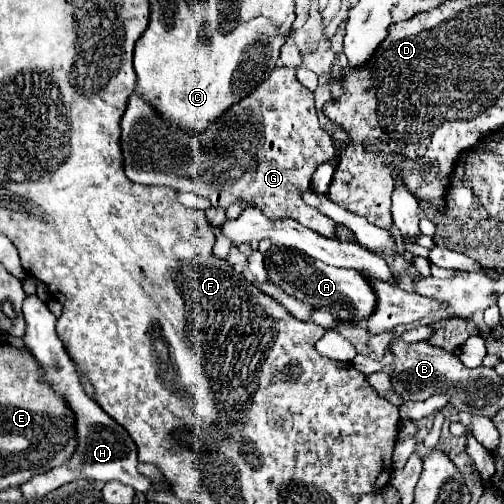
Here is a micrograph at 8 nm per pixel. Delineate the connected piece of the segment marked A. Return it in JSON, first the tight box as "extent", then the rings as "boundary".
{"extent":[265,246,375,324],"boundary":[[[271,246],[265,252],[265,270],[271,282],[281,286],[287,294],[293,294],[297,300],[307,302],[315,308],[337,308],[335,316],[339,322],[357,324],[373,312],[375,292],[369,282],[355,270],[321,264],[319,260],[313,260],[303,252],[277,246]]]}

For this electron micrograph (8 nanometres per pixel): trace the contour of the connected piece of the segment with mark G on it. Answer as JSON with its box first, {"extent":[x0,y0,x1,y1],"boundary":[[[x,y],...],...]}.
{"extent":[121,68,337,238],"boundary":[[[275,68],[271,72],[271,76],[267,80],[263,80],[249,96],[245,96],[243,100],[239,100],[237,104],[233,104],[229,110],[225,110],[223,116],[217,118],[215,124],[211,124],[207,130],[201,130],[201,132],[185,132],[183,128],[177,128],[173,124],[169,124],[167,120],[161,118],[161,114],[151,106],[147,104],[141,94],[131,94],[129,96],[129,104],[127,104],[127,110],[123,114],[123,120],[121,120],[121,146],[123,146],[123,158],[125,158],[125,172],[129,176],[131,182],[137,182],[137,184],[143,184],[143,186],[171,186],[175,188],[177,192],[195,192],[207,200],[211,200],[213,206],[231,206],[233,202],[245,202],[247,206],[251,208],[259,208],[267,218],[275,220],[275,218],[293,218],[297,220],[299,224],[315,230],[317,234],[325,236],[325,238],[337,238],[337,226],[331,218],[327,218],[323,212],[319,212],[317,208],[305,204],[303,200],[303,192],[311,188],[311,176],[315,172],[315,168],[327,160],[333,160],[335,156],[335,148],[333,148],[333,142],[331,142],[331,136],[319,126],[319,120],[317,120],[317,112],[315,112],[315,104],[313,104],[313,92],[309,92],[307,88],[303,88],[299,84],[299,80],[295,78],[295,70],[293,68]]]}

